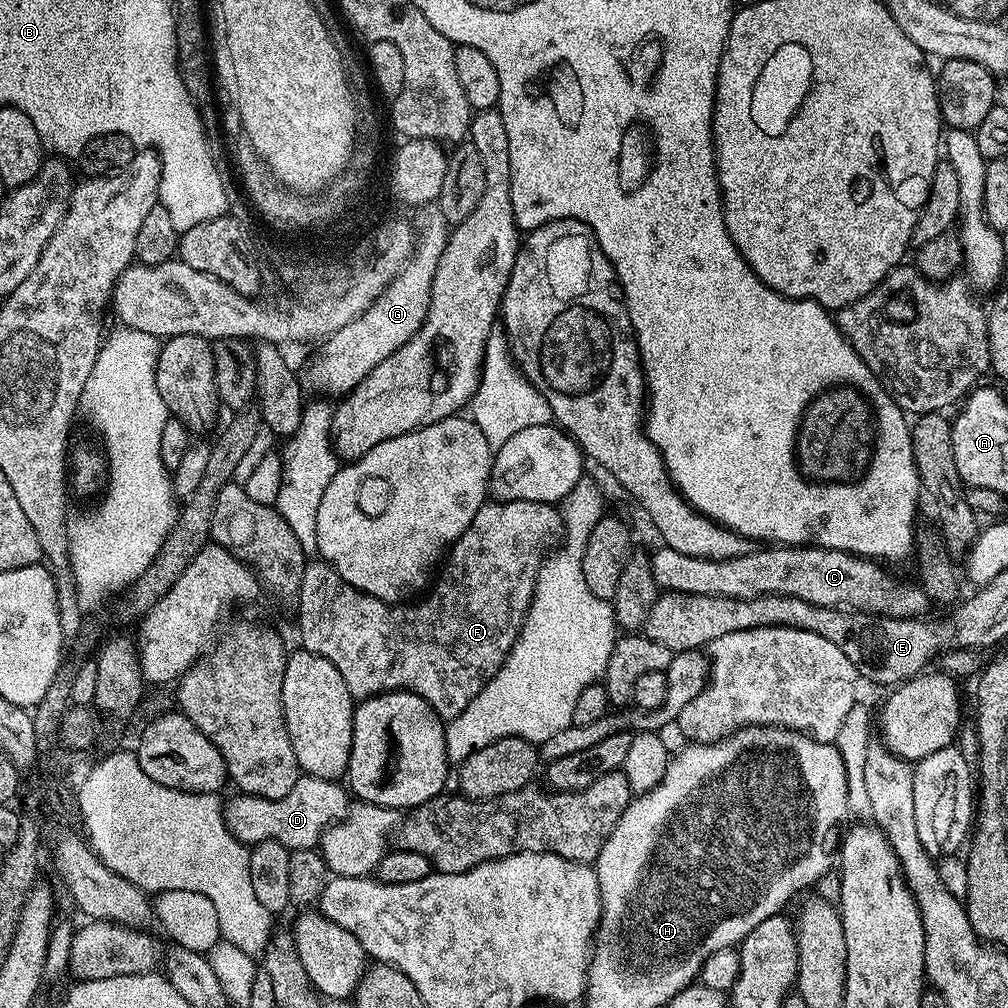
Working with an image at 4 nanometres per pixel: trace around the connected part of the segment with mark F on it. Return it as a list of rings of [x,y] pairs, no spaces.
[[[525,500],[486,502],[478,510],[478,514],[474,514],[474,522],[470,522],[468,529],[456,539],[455,544],[447,553],[430,591],[420,598],[425,598],[425,600],[417,599],[415,602],[401,602],[394,605],[387,604],[384,600],[374,598],[365,592],[360,592],[354,586],[347,584],[329,564],[319,558],[313,559],[313,564],[311,561],[304,565],[302,586],[300,587],[298,615],[300,615],[300,640],[304,643],[301,644],[303,651],[313,652],[326,658],[326,662],[330,662],[330,666],[334,666],[334,670],[338,670],[338,674],[342,674],[342,682],[346,682],[346,690],[350,690],[350,694],[357,701],[367,700],[369,696],[380,696],[383,692],[413,692],[421,696],[440,715],[441,720],[445,722],[452,720],[458,714],[462,714],[462,710],[466,710],[466,706],[470,706],[470,702],[474,702],[474,698],[482,690],[482,686],[486,686],[486,682],[490,682],[490,678],[494,678],[494,674],[506,662],[506,658],[518,638],[520,628],[524,624],[528,607],[532,604],[532,595],[536,589],[540,565],[546,556],[544,539],[548,535],[559,537],[561,532],[562,516],[553,505],[526,502]]]

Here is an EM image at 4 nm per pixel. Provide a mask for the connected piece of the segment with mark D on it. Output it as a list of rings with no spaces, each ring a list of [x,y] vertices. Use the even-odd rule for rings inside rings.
[[[301,774],[286,798],[271,800],[236,794],[232,801],[224,804],[224,821],[230,834],[249,846],[273,840],[282,842],[289,850],[316,848],[320,837],[348,815],[349,807],[350,792],[343,783]]]

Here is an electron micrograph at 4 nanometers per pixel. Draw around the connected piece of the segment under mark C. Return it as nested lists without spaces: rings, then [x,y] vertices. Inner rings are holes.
[[[660,546],[660,549],[657,550],[656,553],[651,553],[650,559],[652,562],[652,573],[654,574],[654,578],[656,579],[656,584],[660,590],[664,592],[680,592],[683,596],[721,596],[722,598],[730,598],[731,600],[756,600],[759,596],[789,596],[790,598],[798,598],[801,599],[802,602],[810,602],[814,606],[826,606],[827,608],[839,608],[841,610],[855,610],[857,612],[866,612],[869,614],[879,614],[884,618],[920,618],[925,615],[924,612],[930,608],[930,603],[927,598],[927,594],[923,592],[921,585],[919,583],[913,582],[913,584],[903,584],[900,580],[895,580],[894,577],[891,576],[890,573],[887,572],[887,567],[881,566],[877,561],[869,560],[863,556],[851,556],[849,552],[839,552],[838,550],[834,550],[833,548],[814,548],[811,546],[764,546],[761,552],[755,552],[755,550],[749,550],[744,553],[743,556],[735,556],[734,558],[730,558],[729,560],[707,560],[706,558],[694,558],[690,554],[678,554],[678,550],[674,550],[673,548],[667,546]]]

